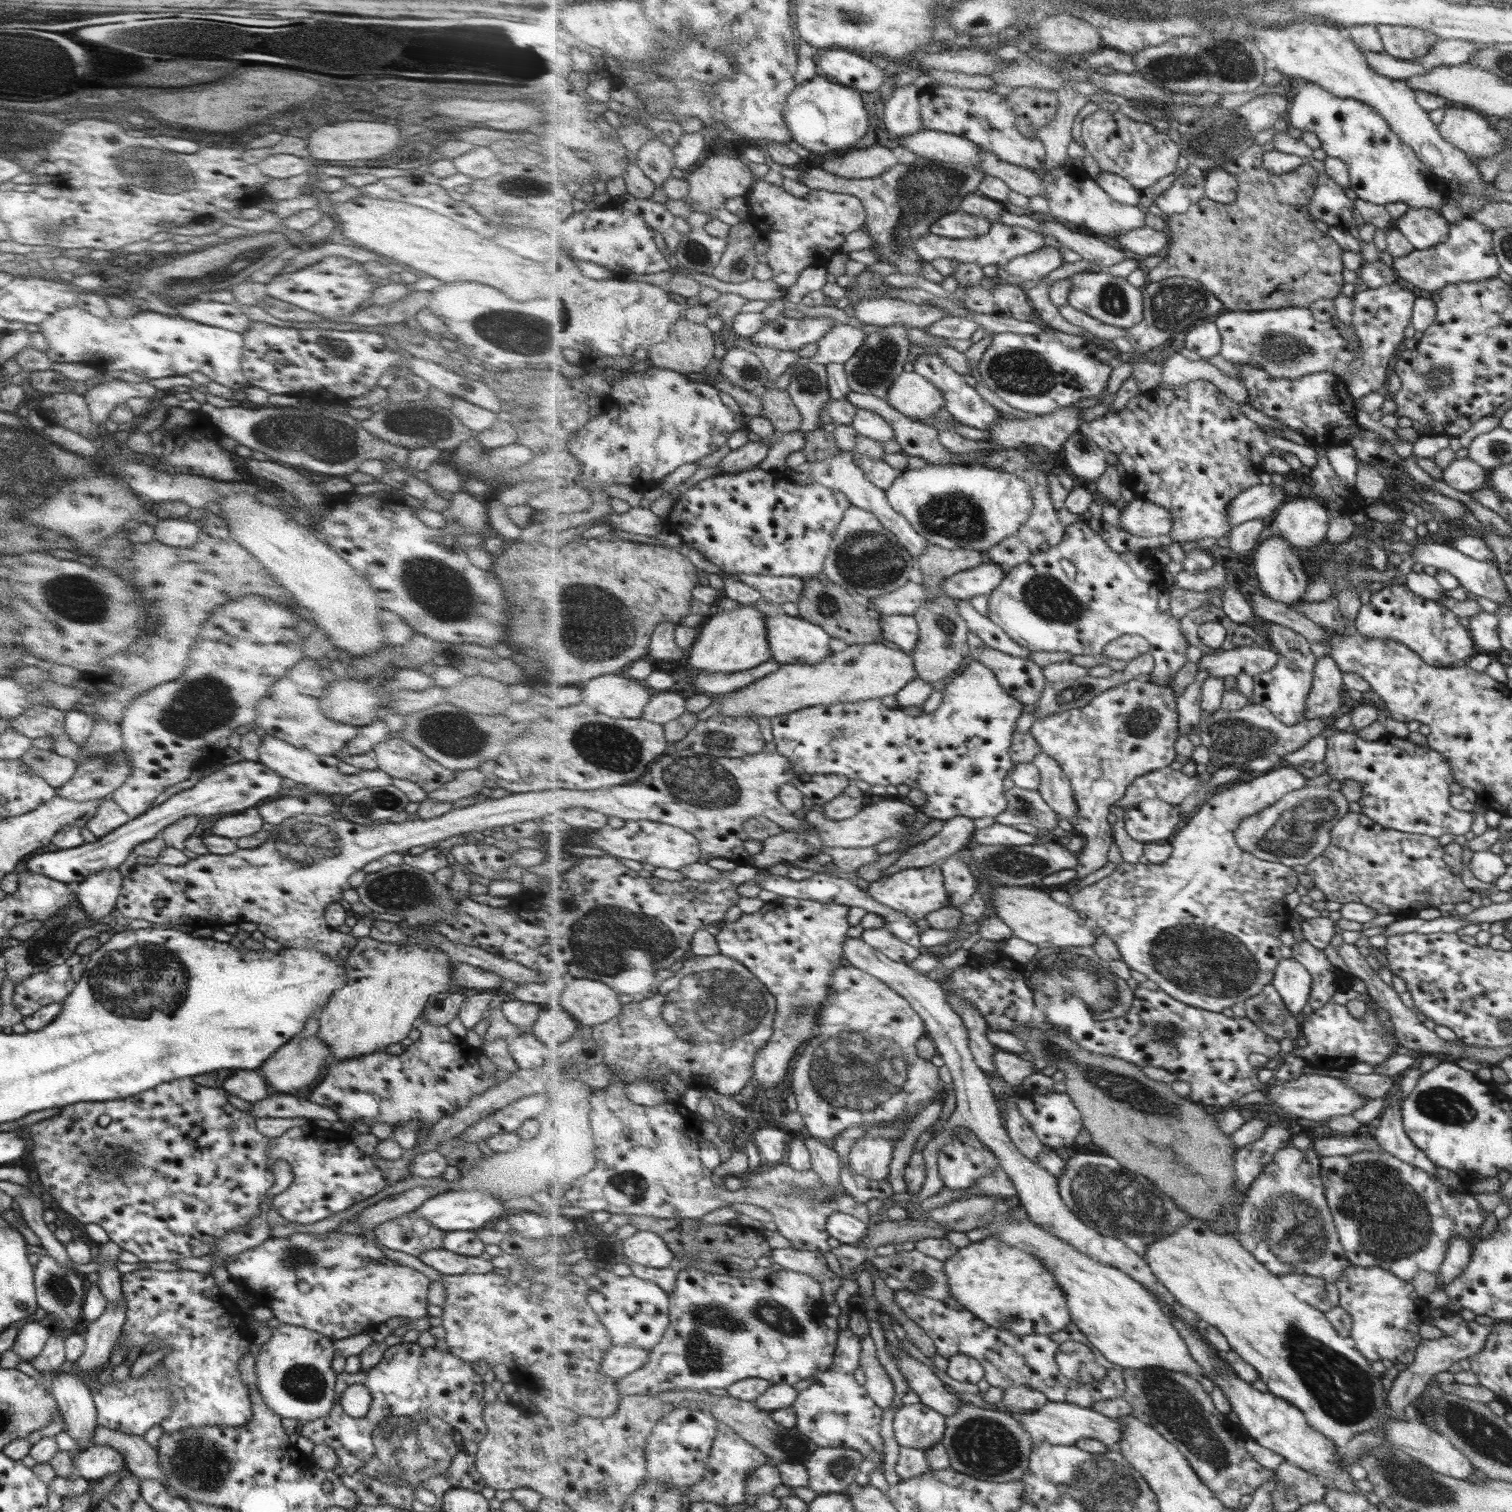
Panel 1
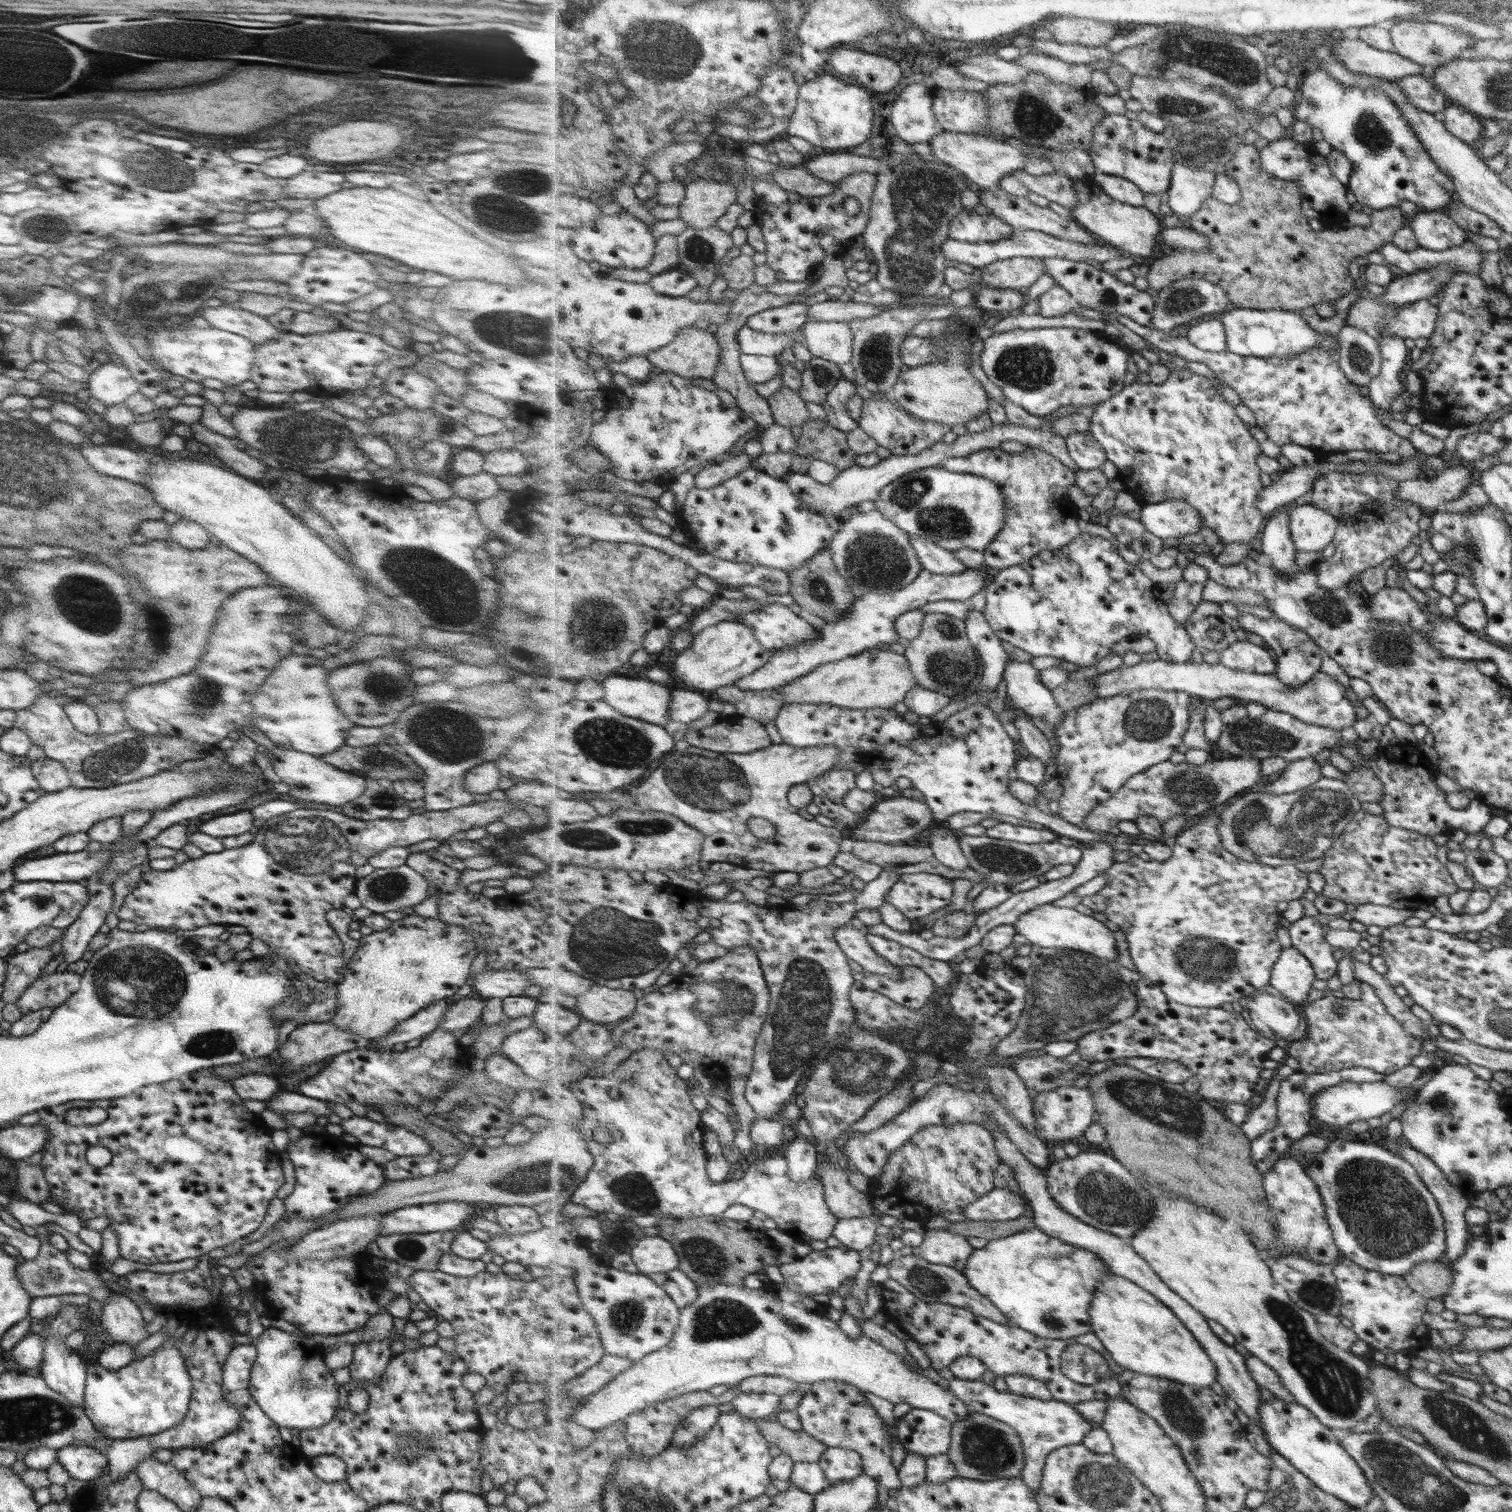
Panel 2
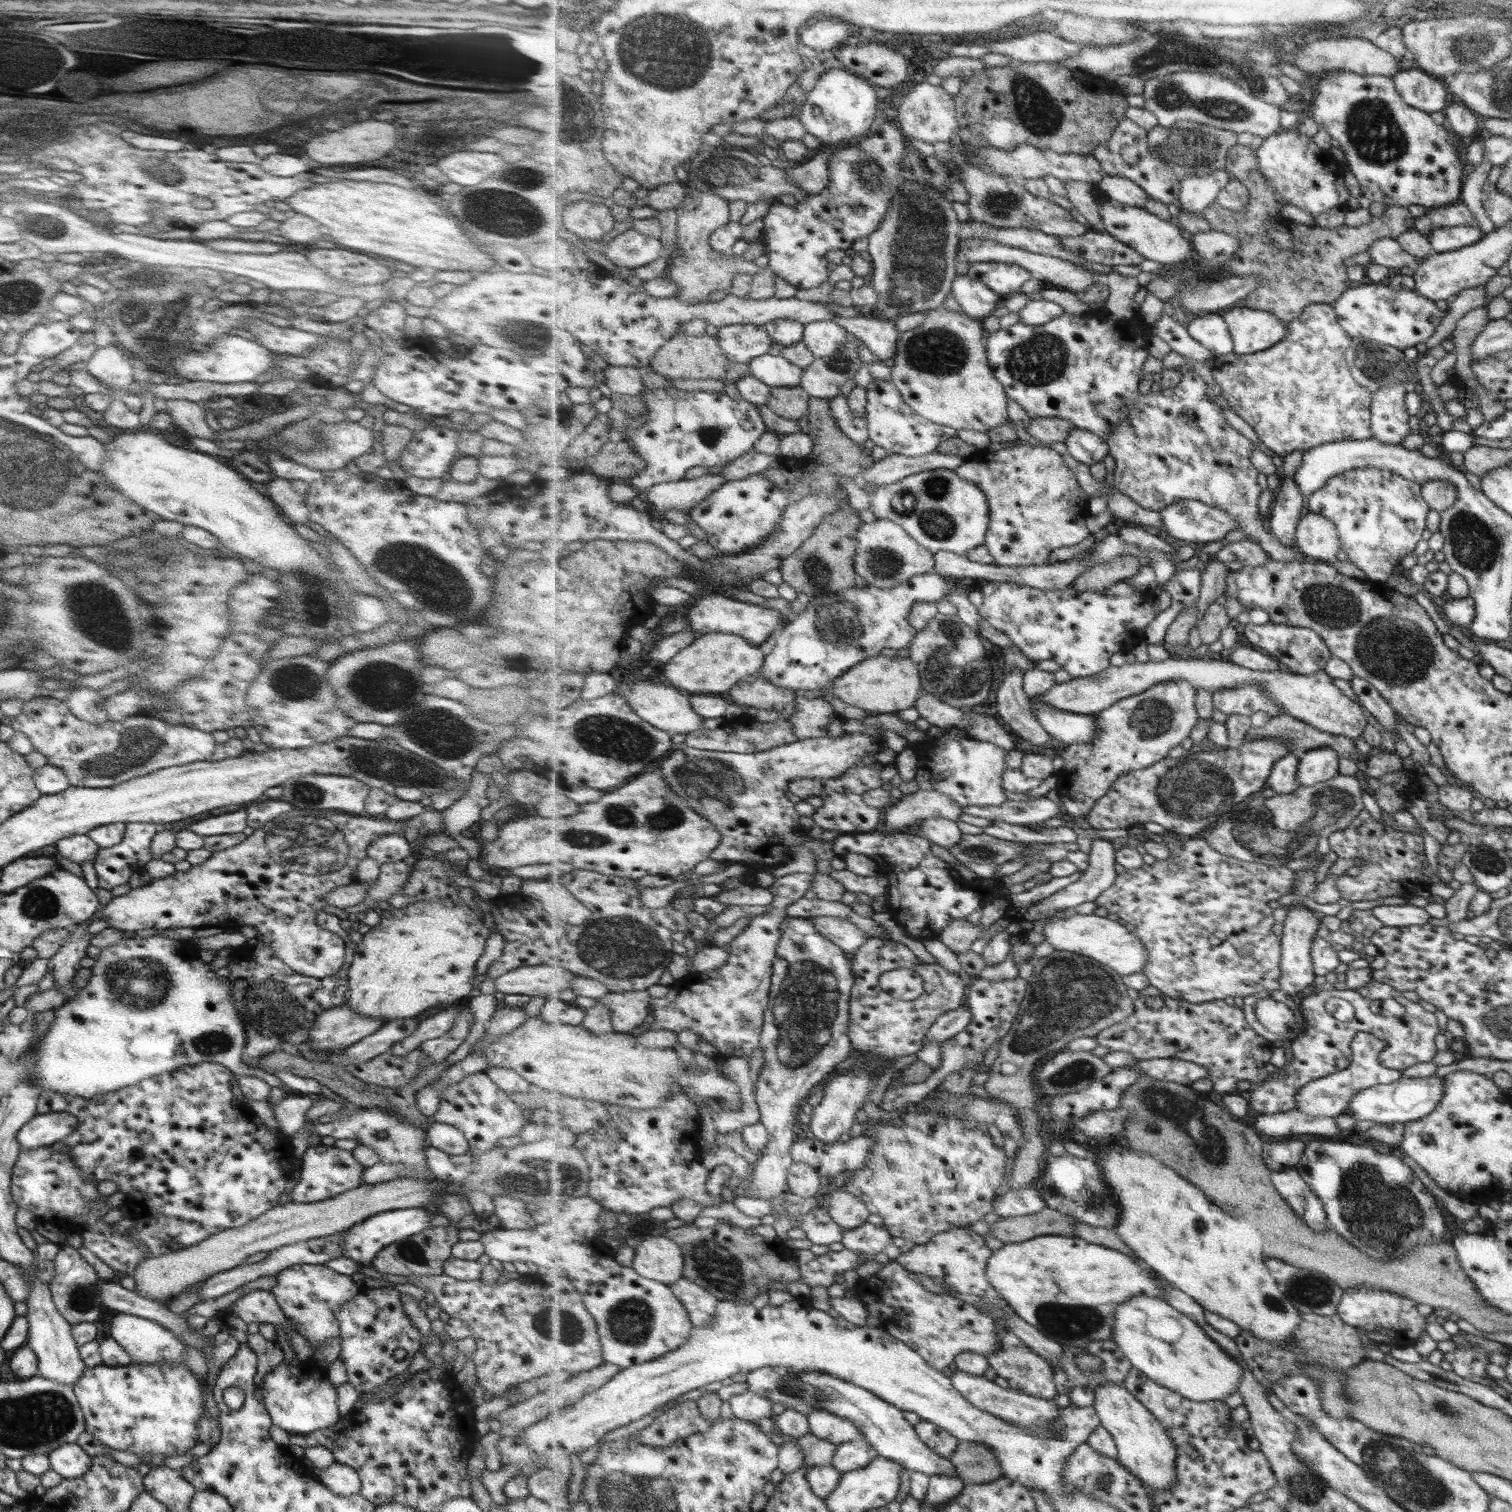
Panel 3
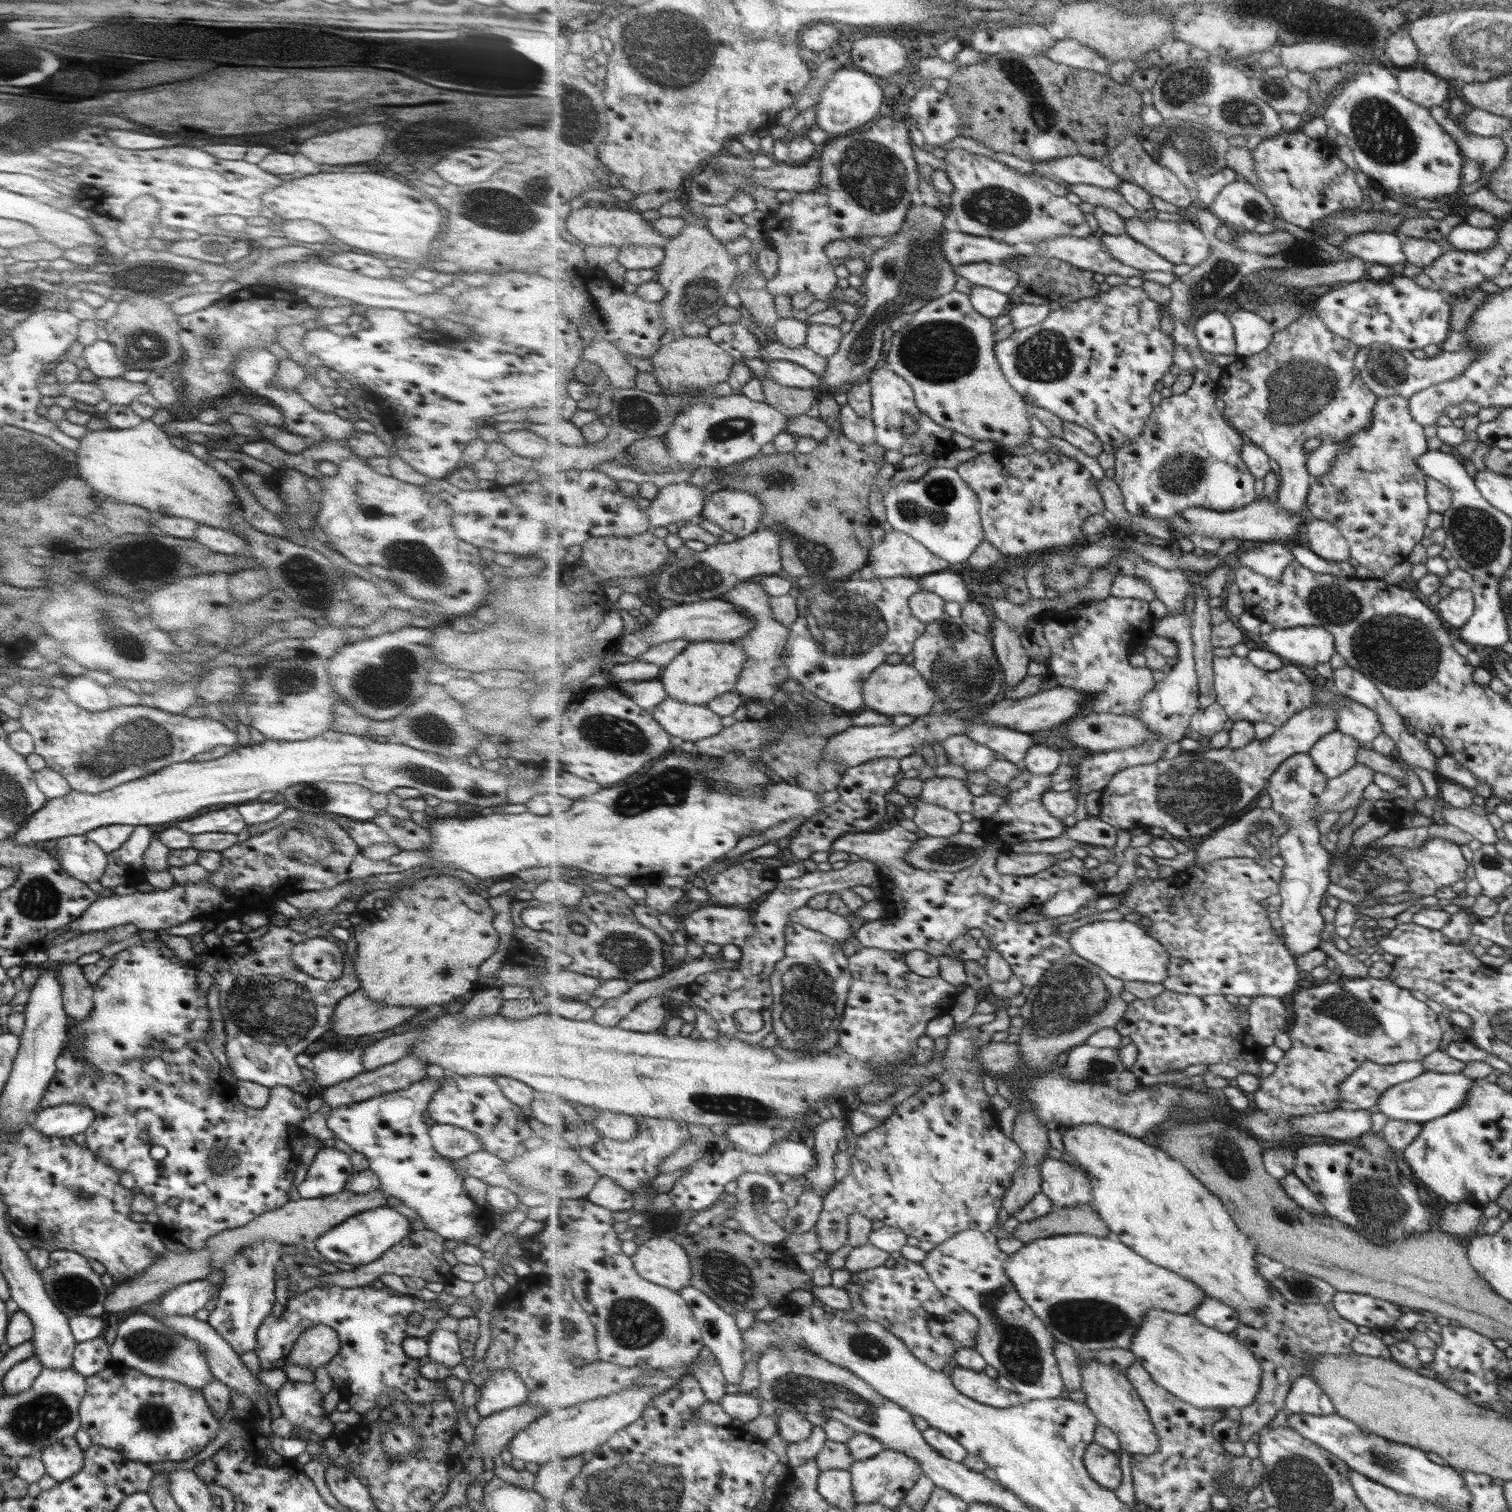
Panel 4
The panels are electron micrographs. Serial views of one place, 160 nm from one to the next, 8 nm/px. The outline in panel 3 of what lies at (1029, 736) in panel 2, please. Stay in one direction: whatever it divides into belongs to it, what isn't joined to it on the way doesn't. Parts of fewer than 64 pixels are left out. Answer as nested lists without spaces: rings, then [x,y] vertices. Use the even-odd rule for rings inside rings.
[[[1012,670],[996,689],[995,711],[1008,729],[1032,746],[1042,747],[1051,741],[1051,735],[1040,724],[1032,709],[1032,700],[1024,691],[1023,670]]]

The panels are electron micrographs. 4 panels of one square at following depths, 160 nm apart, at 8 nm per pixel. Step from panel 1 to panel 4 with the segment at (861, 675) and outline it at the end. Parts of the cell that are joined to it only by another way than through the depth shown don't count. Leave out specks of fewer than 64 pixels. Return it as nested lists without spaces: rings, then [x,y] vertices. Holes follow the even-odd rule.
[[[885,664],[881,665],[875,673],[869,677],[864,686],[866,706],[891,718],[897,714],[923,717],[929,715],[939,701],[936,691],[927,682],[921,672],[909,664]]]

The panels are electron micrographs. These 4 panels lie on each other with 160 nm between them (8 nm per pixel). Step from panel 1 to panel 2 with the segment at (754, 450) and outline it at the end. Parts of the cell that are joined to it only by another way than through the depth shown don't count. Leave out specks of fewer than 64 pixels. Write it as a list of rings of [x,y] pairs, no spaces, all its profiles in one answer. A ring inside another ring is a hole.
[[[743,452],[736,457],[724,457],[719,462],[709,464],[707,467],[700,469],[695,475],[695,486],[701,488],[713,488],[744,470],[752,468],[752,462],[755,457],[749,456]]]

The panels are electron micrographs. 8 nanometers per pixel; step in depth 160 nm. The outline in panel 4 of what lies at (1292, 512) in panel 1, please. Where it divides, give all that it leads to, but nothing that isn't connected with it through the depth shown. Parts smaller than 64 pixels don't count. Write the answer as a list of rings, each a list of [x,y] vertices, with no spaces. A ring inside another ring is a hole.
[[[1317,518],[1305,522],[1309,548],[1329,561],[1341,562],[1350,556],[1348,542],[1333,523]]]

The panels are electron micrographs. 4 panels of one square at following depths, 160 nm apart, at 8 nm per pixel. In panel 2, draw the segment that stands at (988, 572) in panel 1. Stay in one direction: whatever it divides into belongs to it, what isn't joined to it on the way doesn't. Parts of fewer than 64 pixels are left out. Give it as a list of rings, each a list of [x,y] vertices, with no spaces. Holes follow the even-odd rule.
[[[967,568],[961,574],[933,574],[929,570],[923,569],[915,581],[905,587],[904,590],[893,592],[893,594],[870,593],[857,597],[853,610],[845,613],[841,620],[825,623],[824,628],[818,628],[821,638],[809,644],[799,644],[792,648],[772,652],[772,658],[756,673],[749,677],[741,678],[736,684],[743,690],[769,690],[781,689],[782,686],[792,684],[792,682],[807,677],[813,673],[817,667],[825,663],[841,661],[843,658],[857,657],[865,650],[871,650],[881,646],[881,644],[899,643],[899,634],[895,630],[895,624],[901,614],[921,609],[929,602],[939,600],[959,600],[967,601],[977,594],[985,591],[985,578],[987,578],[987,568],[979,569]]]

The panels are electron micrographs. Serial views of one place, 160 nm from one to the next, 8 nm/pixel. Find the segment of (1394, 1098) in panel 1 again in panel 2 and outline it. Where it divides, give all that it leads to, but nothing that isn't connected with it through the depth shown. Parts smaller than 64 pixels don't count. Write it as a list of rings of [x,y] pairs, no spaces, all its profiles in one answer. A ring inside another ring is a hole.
[[[1403,1136],[1399,1137],[1398,1152],[1401,1159],[1405,1159],[1416,1172],[1416,1175],[1421,1179],[1421,1182],[1426,1186],[1426,1189],[1430,1192],[1430,1195],[1436,1200],[1439,1213],[1442,1217],[1442,1224],[1444,1227],[1444,1261],[1447,1264],[1451,1264],[1464,1250],[1466,1242],[1470,1238],[1468,1232],[1468,1225],[1464,1220],[1464,1212],[1470,1207],[1467,1203],[1467,1199],[1461,1195],[1461,1191],[1448,1183],[1448,1180],[1443,1173],[1431,1162],[1425,1155],[1417,1153],[1417,1150],[1409,1147],[1407,1141]]]

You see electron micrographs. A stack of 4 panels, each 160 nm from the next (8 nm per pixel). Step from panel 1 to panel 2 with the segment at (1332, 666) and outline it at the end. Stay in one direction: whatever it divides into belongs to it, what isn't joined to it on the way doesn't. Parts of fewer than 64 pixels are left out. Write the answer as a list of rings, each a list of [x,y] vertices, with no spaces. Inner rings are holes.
[[[1157,659],[1153,662],[1142,661],[1135,666],[1122,664],[1116,670],[1096,676],[1094,679],[1097,697],[1107,698],[1118,694],[1131,694],[1138,690],[1157,688],[1161,690],[1185,691],[1192,696],[1200,696],[1206,700],[1219,700],[1227,696],[1239,698],[1241,703],[1257,702],[1263,704],[1267,709],[1277,712],[1287,712],[1303,722],[1313,723],[1314,726],[1323,726],[1334,730],[1351,727],[1355,722],[1354,708],[1343,698],[1343,686],[1335,682],[1325,672],[1317,673],[1307,685],[1288,687],[1273,674],[1261,674],[1243,670],[1231,670],[1227,666],[1217,664],[1193,664],[1190,662],[1165,662]]]

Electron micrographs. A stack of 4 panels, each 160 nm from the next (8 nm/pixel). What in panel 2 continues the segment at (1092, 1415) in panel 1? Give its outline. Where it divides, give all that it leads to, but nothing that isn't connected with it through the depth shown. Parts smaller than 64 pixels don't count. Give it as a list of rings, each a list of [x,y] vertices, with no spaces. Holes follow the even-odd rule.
[[[957,1377],[946,1383],[946,1387],[972,1410],[1010,1424],[1019,1433],[1026,1456],[1026,1465],[1021,1477],[1036,1494],[1044,1481],[1046,1460],[1052,1451],[1067,1445],[1081,1444],[1088,1436],[1088,1432],[1098,1426],[1081,1416],[1080,1411],[1073,1405],[1057,1399],[1046,1401],[1039,1397],[1015,1394],[1010,1390],[999,1391],[982,1380],[974,1381]]]

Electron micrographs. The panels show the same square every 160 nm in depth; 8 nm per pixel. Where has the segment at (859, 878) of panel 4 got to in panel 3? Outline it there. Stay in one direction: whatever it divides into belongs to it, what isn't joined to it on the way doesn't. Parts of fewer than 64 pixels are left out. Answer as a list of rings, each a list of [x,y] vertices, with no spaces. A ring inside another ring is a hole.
[[[789,874],[774,880],[768,890],[773,894],[772,909],[753,917],[743,934],[731,942],[729,960],[725,966],[704,973],[688,973],[670,986],[664,997],[653,998],[650,1011],[654,1021],[648,1030],[667,1029],[681,1032],[691,1029],[699,1039],[712,1043],[720,1053],[713,1061],[720,1064],[733,1056],[751,1056],[760,1046],[765,1013],[770,1005],[773,963],[777,958],[782,935],[781,923],[789,916],[788,909],[812,890],[813,875]]]

